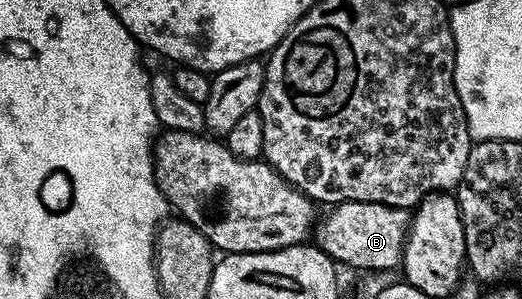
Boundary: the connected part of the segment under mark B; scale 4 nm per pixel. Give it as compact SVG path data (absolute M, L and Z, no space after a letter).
M348 200L332 205L326 212L329 213L326 216L324 213L323 219L316 225L315 244L338 265L366 268L364 271L369 274L389 272L400 265L405 252L405 238L409 235L410 209Z

